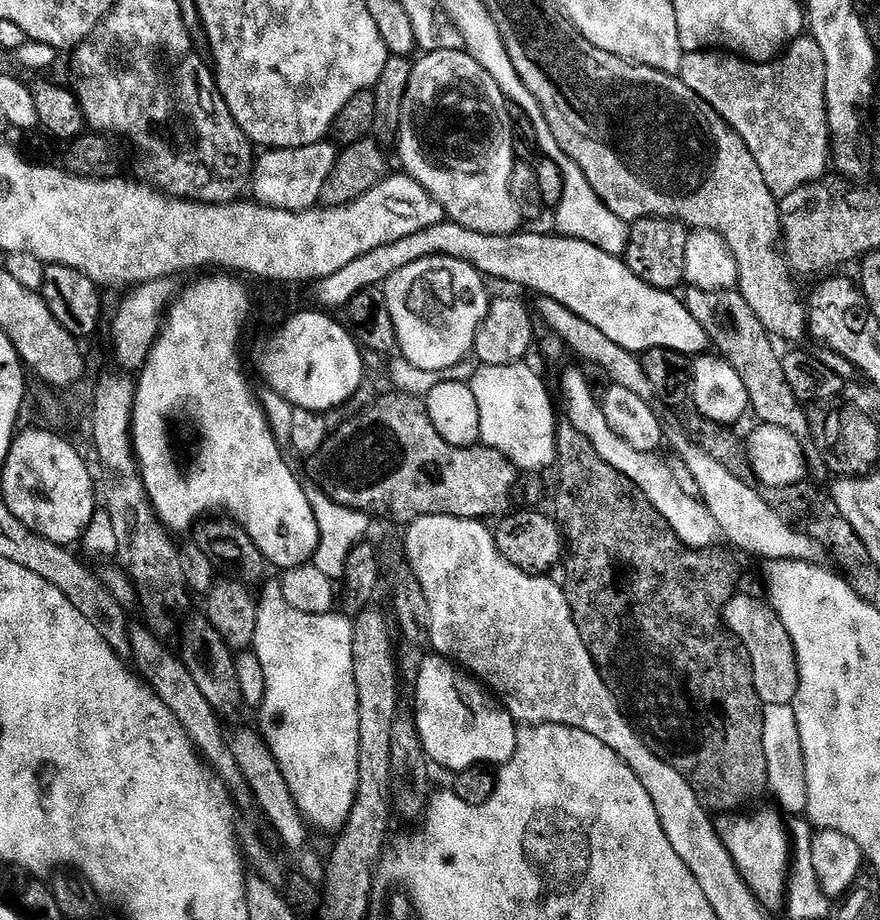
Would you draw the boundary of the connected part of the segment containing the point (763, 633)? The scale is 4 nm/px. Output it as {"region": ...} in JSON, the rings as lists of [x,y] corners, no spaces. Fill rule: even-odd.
{"region":[[[748,600],[745,604],[734,602],[725,611],[729,631],[747,648],[754,670],[754,688],[765,704],[792,704],[800,685],[800,667],[796,661],[796,648],[792,636],[780,621],[775,607]]]}

